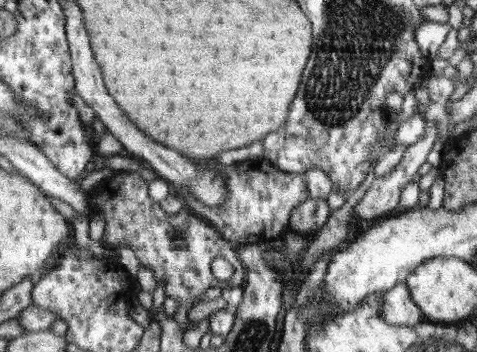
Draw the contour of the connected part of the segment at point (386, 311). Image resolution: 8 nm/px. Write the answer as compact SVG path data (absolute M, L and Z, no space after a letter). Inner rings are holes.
M398 283L381 294L382 318L391 326L415 327L424 320L422 312L415 307L409 290L404 283Z

